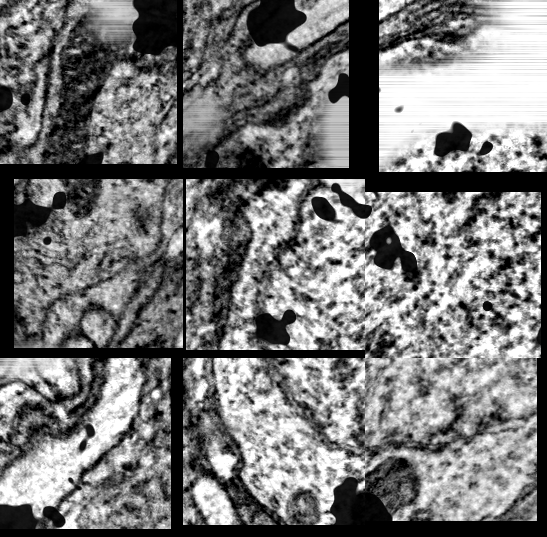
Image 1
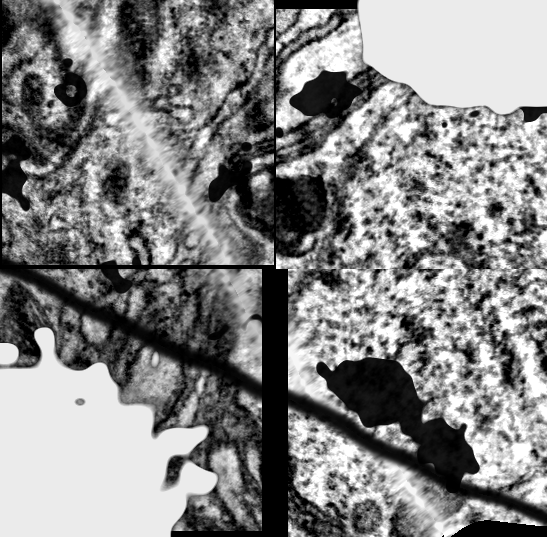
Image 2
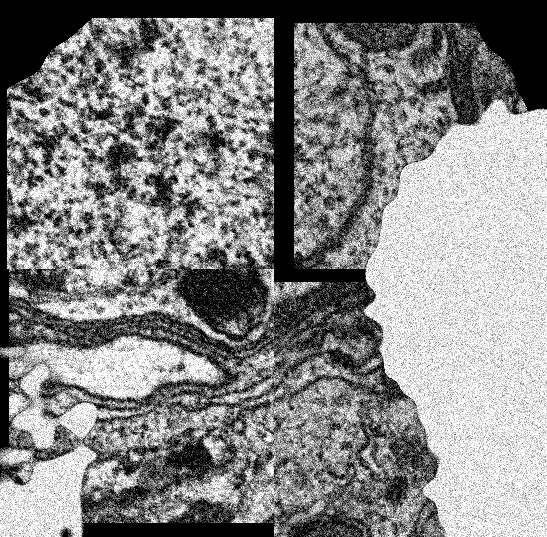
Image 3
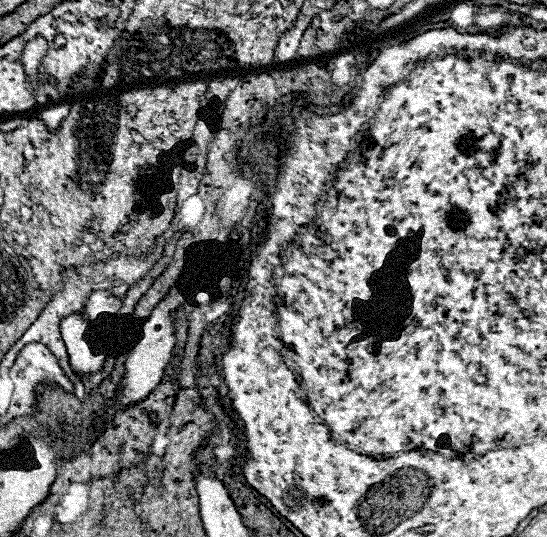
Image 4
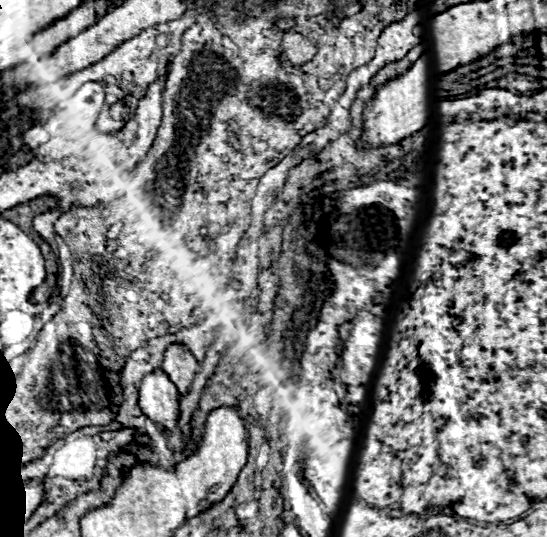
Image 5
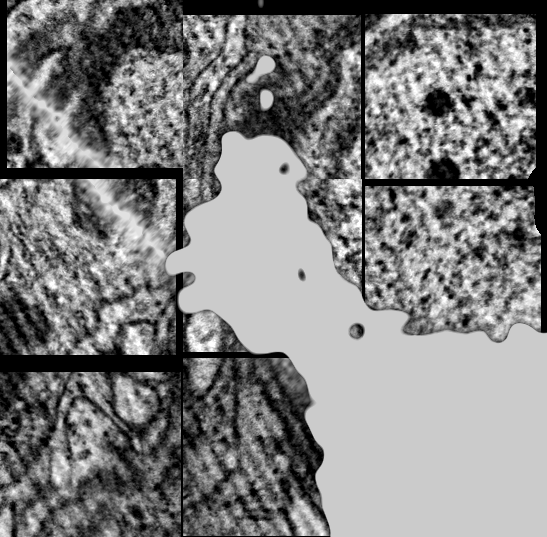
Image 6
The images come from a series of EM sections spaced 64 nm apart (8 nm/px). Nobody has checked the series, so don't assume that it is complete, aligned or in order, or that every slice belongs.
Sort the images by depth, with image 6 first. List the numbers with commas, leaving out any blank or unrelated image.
6, 4, 1, 5, 2, 3

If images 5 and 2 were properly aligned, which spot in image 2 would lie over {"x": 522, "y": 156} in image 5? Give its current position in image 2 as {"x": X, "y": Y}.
{"x": 494, "y": 123}

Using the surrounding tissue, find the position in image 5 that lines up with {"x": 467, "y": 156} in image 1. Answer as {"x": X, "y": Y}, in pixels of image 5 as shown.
{"x": 509, "y": 219}

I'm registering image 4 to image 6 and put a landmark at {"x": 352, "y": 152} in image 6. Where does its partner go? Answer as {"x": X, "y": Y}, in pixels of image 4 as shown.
{"x": 365, "y": 169}

